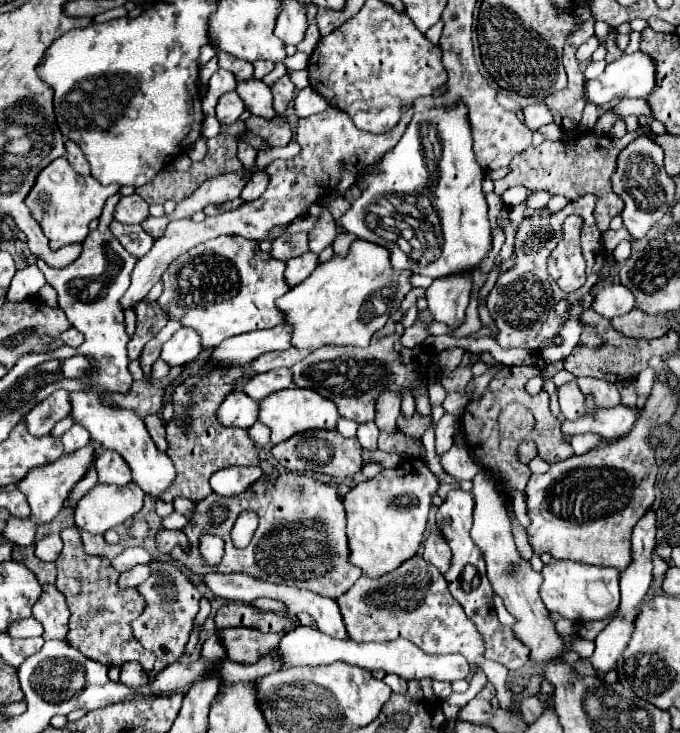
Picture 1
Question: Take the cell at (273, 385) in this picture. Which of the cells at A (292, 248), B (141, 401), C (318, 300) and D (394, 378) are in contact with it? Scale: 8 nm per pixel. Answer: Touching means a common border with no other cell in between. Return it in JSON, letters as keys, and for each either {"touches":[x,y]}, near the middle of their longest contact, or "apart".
{"A":"apart","B":"apart","C":"apart","D":{"touches":[291,376]}}

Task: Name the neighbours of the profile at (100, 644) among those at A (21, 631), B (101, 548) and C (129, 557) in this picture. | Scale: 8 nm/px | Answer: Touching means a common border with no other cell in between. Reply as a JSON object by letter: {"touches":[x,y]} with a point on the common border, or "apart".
{"A":"apart","B":{"touches":[87,552]},"C":{"touches":[113,566]}}

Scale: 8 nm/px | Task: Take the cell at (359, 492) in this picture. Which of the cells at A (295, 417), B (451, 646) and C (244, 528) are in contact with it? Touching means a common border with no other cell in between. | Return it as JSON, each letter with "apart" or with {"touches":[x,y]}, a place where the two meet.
{"A":"apart","B":{"touches":[391,570]},"C":"apart"}

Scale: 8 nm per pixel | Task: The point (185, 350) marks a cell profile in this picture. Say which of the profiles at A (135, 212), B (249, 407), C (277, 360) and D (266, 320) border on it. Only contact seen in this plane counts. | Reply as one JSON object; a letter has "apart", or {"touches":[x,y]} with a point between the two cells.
{"A":"apart","B":"apart","C":"apart","D":{"touches":[197,333]}}

